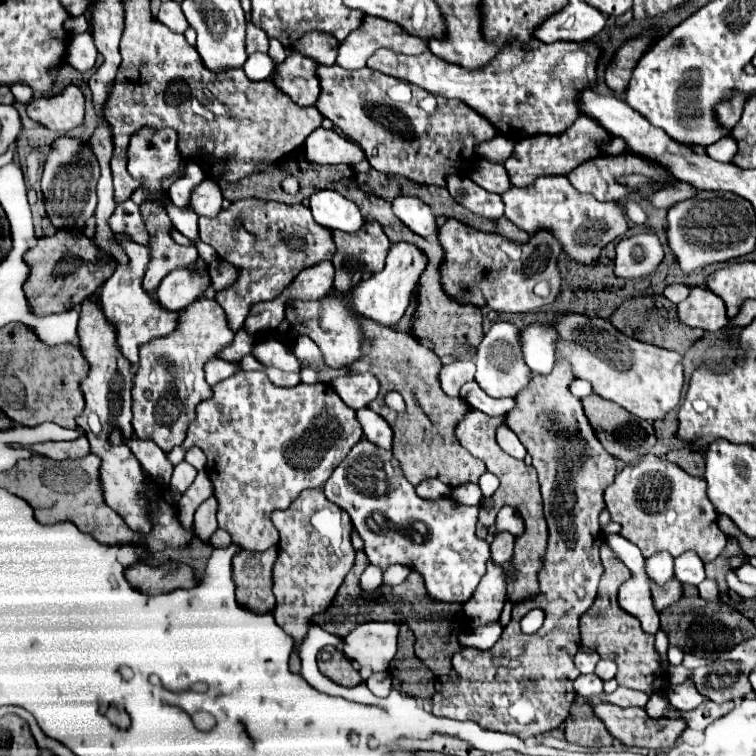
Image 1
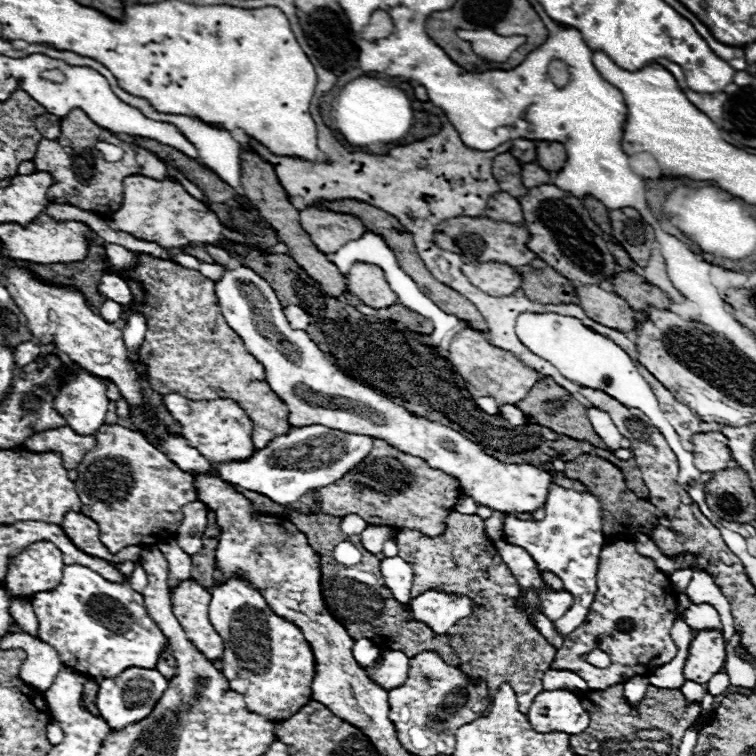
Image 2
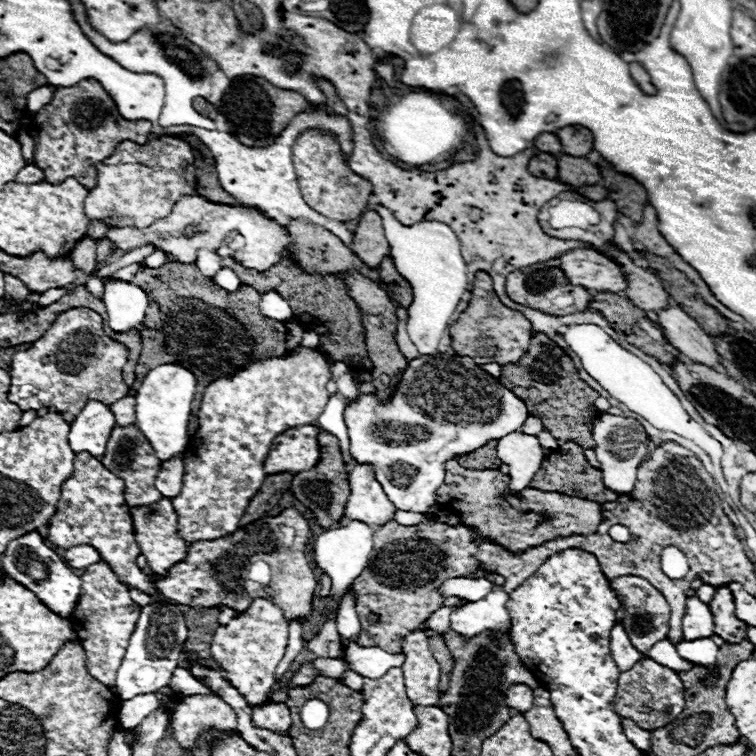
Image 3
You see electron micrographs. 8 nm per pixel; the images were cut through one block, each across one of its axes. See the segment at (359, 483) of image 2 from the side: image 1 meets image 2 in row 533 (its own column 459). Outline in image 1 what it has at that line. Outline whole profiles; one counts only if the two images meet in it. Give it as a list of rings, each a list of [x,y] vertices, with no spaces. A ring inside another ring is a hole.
[[[470,410],[458,422],[456,438],[474,458],[480,458],[486,464],[488,472],[492,472],[500,478],[500,488],[492,496],[493,511],[482,511],[484,508],[480,506],[478,523],[482,523],[487,528],[494,526],[497,513],[503,506],[510,506],[510,508],[518,510],[524,520],[526,530],[522,536],[516,538],[512,556],[512,564],[516,566],[516,582],[512,584],[508,580],[508,598],[512,600],[512,604],[520,604],[520,602],[528,600],[530,596],[538,594],[538,572],[542,570],[542,558],[546,554],[548,528],[546,528],[546,520],[544,520],[544,512],[542,512],[542,494],[540,494],[536,470],[532,466],[526,466],[524,460],[516,460],[510,454],[506,454],[496,442],[496,430],[498,430],[498,426],[504,424],[504,420],[506,420],[506,414],[504,416],[488,416],[480,410]]]

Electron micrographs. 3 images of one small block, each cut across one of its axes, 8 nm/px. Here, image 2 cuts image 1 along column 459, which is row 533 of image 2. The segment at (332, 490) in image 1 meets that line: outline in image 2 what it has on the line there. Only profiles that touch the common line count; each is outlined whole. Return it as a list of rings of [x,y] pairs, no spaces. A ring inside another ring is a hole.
[[[552,480],[546,502],[546,518],[520,520],[516,512],[510,512],[506,514],[502,536],[508,544],[516,544],[528,550],[532,560],[536,560],[538,570],[556,574],[562,580],[564,589],[573,595],[574,603],[570,612],[554,622],[562,634],[570,634],[586,618],[596,592],[596,566],[604,546],[602,506],[598,498],[592,492],[566,490]]]

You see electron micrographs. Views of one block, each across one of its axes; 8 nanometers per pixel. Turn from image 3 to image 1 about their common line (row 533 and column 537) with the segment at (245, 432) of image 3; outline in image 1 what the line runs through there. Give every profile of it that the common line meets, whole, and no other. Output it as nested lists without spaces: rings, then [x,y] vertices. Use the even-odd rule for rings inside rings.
[[[542,176],[530,186],[512,186],[502,194],[502,200],[506,206],[504,214],[512,224],[530,234],[540,230],[550,232],[560,242],[562,250],[584,266],[592,266],[602,248],[628,230],[622,202],[598,202],[594,196],[578,192],[566,176]]]

